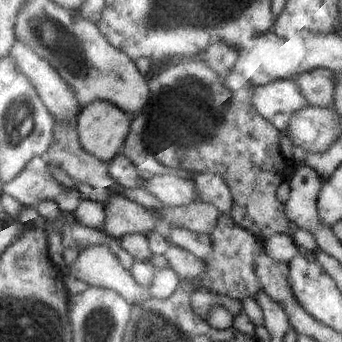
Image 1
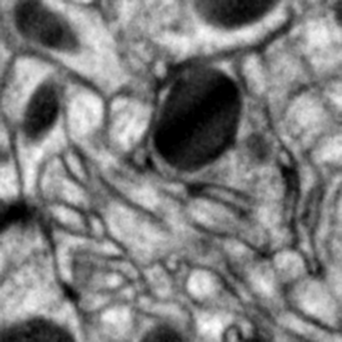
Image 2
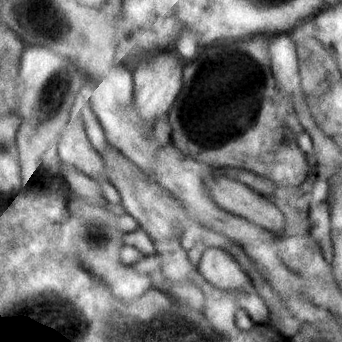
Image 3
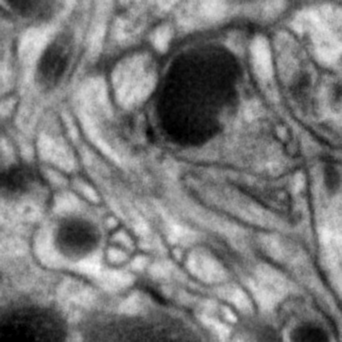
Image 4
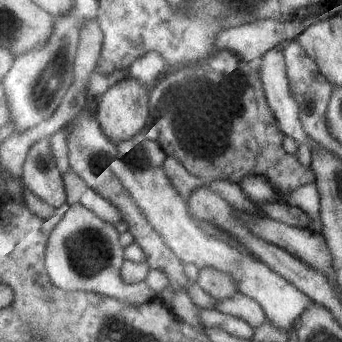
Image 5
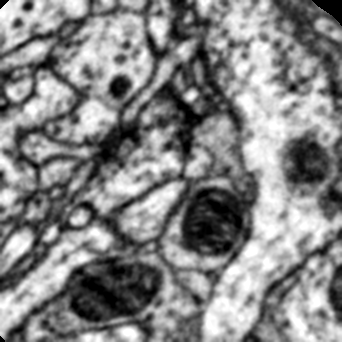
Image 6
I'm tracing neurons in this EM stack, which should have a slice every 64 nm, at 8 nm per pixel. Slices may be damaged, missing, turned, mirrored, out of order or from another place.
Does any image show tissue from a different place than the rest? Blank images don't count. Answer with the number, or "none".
6

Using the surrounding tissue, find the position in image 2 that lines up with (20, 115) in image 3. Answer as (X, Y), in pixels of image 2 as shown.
(15, 122)

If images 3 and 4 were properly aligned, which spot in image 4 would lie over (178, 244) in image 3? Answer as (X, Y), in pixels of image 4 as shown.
(161, 242)

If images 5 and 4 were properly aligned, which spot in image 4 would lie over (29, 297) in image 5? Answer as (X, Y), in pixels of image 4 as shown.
(15, 278)

